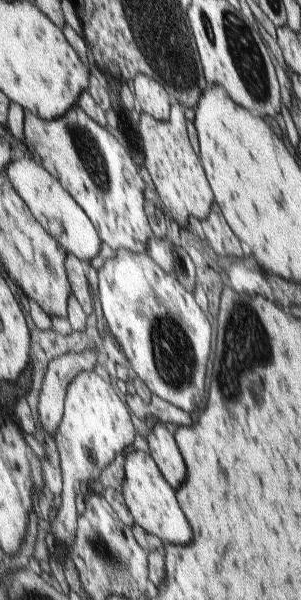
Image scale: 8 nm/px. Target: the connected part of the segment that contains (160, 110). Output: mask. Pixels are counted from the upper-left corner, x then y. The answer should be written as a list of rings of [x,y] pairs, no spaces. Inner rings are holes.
[[[140,73],[135,77],[134,99],[140,105],[142,112],[159,119],[168,121],[171,116],[172,98],[169,93],[152,77],[146,77]]]

